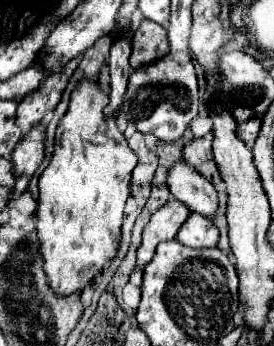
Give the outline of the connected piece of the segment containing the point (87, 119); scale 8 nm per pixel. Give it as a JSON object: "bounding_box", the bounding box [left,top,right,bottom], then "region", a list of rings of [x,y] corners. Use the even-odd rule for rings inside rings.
{"bounding_box":[35,34,137,296],"region":[[[121,34],[111,46],[111,94],[107,96],[101,92],[99,84],[87,82],[81,82],[71,94],[69,110],[57,126],[53,158],[39,178],[39,204],[35,212],[39,254],[49,288],[53,288],[57,296],[81,292],[119,250],[123,208],[129,198],[129,182],[137,156],[127,146],[125,136],[111,116],[117,114],[131,76],[129,56],[129,38]],[[103,108],[109,120],[105,120]]]}

